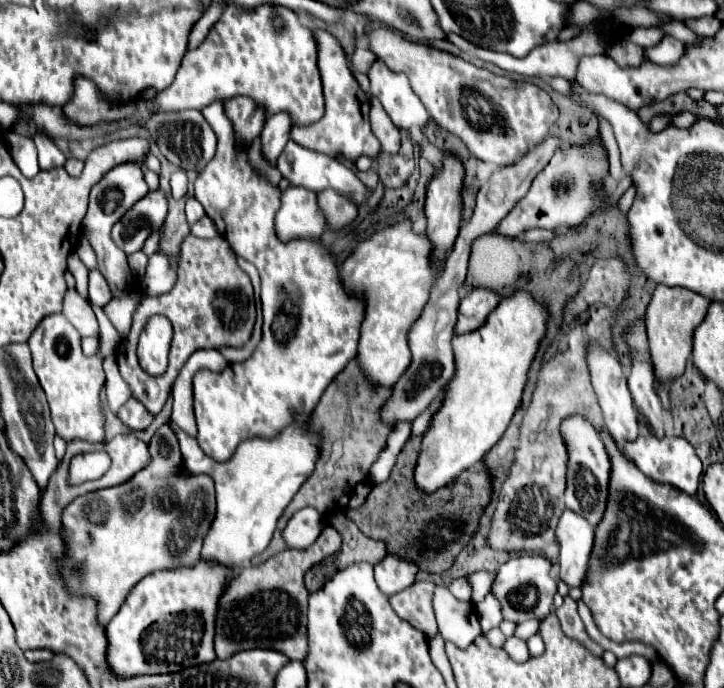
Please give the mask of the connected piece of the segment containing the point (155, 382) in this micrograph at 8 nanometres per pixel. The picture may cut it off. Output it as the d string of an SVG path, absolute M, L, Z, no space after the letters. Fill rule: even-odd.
M186 237L180 249L180 261L178 261L178 281L176 285L158 297L144 297L138 305L132 321L132 329L127 336L131 340L132 349L118 349L116 361L122 379L128 383L132 397L138 399L152 415L158 415L172 383L182 369L184 361L196 351L196 349L218 349L224 345L240 347L250 339L252 327L256 321L256 305L254 305L254 291L250 277L238 267L236 253L232 251L230 243L224 237L214 239L198 239L198 237ZM152 315L164 315L170 319L173 327L172 345L170 345L170 361L166 373L158 377L150 377L142 371L138 357L136 357L136 345L138 335L144 327L144 323Z

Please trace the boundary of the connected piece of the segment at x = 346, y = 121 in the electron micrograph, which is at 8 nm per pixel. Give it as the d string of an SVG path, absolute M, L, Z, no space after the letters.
M314 29L314 39L318 47L318 69L320 69L322 85L324 85L326 113L320 121L312 125L292 127L290 131L292 141L296 141L298 145L304 145L306 149L324 153L324 155L344 155L344 159L350 159L350 161L356 161L362 155L376 159L382 147L370 129L368 117L362 113L362 101L366 99L366 93L360 91L360 85L354 77L354 71L350 69L352 65L346 57L344 47L332 33L324 29Z

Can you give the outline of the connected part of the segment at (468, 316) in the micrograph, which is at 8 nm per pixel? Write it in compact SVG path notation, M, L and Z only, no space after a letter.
M472 289L468 295L464 295L458 305L458 321L454 335L470 333L484 325L488 313L498 305L498 301L498 293L492 293L488 289Z

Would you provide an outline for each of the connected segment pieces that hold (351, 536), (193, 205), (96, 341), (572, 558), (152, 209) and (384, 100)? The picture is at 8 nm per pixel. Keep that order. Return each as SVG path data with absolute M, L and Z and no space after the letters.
M336 513L330 519L330 523L342 535L342 549L336 555L332 555L324 561L330 575L334 575L336 571L340 571L344 567L348 567L350 563L368 561L374 567L384 559L384 555L386 555L384 543L366 537L356 527L356 523L352 523L344 513Z
M194 197L186 201L186 217L188 217L188 223L190 225L194 225L196 221L200 221L204 215L206 213L204 213L204 207L200 205L200 201L196 201Z
M100 335L84 337L82 339L82 351L84 351L84 355L96 355L100 351Z
M564 509L558 527L556 541L560 545L560 577L568 587L580 587L588 567L592 551L592 525L578 513Z
M150 191L114 225L114 241L126 255L140 251L152 231L160 231L168 203L162 191Z
M374 61L368 71L370 91L380 99L382 107L398 129L424 127L432 121L420 97L412 91L404 73L390 71L384 61Z

